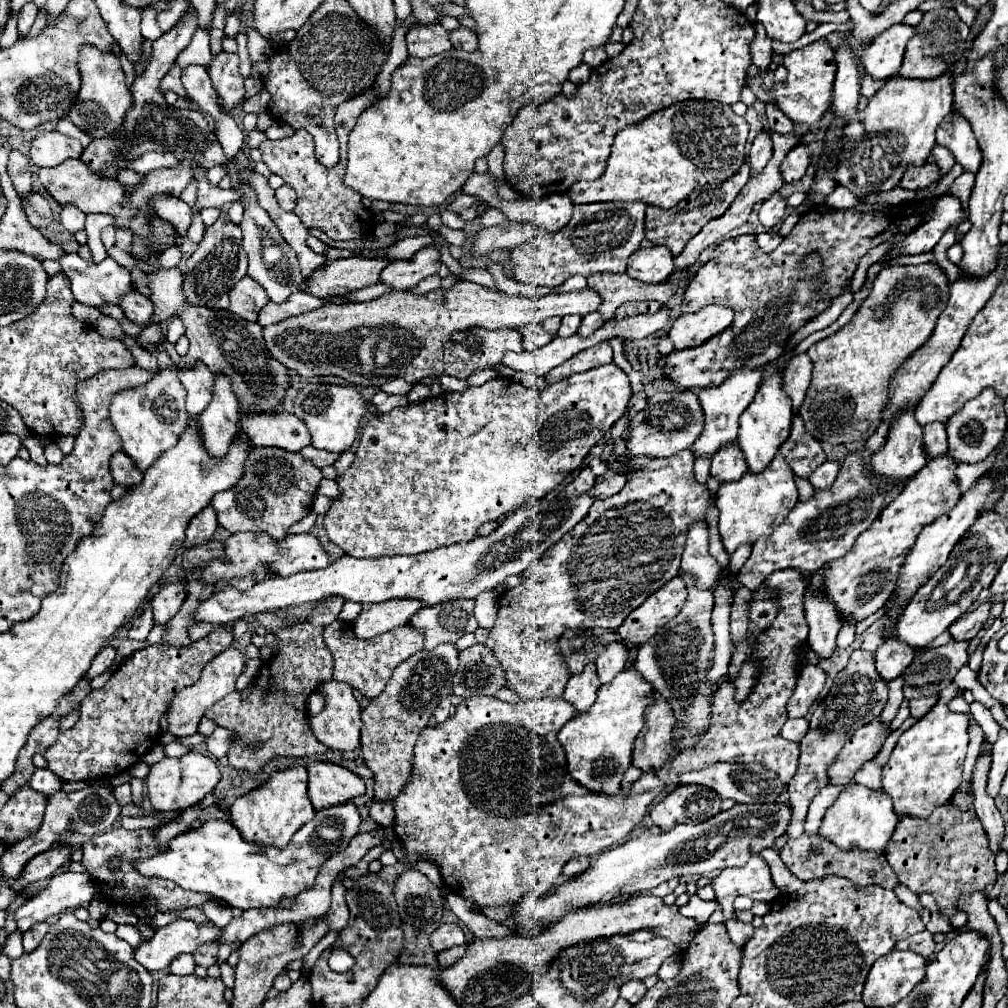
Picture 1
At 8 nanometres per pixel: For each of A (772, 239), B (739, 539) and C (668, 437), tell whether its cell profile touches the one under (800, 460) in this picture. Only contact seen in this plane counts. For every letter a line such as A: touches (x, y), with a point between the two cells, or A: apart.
A: apart
B: touches (787, 463)
C: apart

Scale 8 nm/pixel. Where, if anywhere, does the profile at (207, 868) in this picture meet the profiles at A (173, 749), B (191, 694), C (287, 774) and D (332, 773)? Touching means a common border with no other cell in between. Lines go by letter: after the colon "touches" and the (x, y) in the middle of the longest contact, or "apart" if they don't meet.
A: apart
B: apart
C: touches (270, 844)
D: touches (334, 804)

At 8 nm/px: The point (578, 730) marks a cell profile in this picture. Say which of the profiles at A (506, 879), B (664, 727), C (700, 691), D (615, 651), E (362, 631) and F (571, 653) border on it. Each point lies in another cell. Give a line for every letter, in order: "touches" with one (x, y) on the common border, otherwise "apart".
A: touches (567, 767)
B: touches (642, 726)
C: touches (643, 677)
D: touches (613, 677)
E: apart
F: apart

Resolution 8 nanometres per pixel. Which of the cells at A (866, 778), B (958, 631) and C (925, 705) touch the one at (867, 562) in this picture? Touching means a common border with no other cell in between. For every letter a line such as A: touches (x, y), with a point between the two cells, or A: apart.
A: apart
B: apart
C: apart

